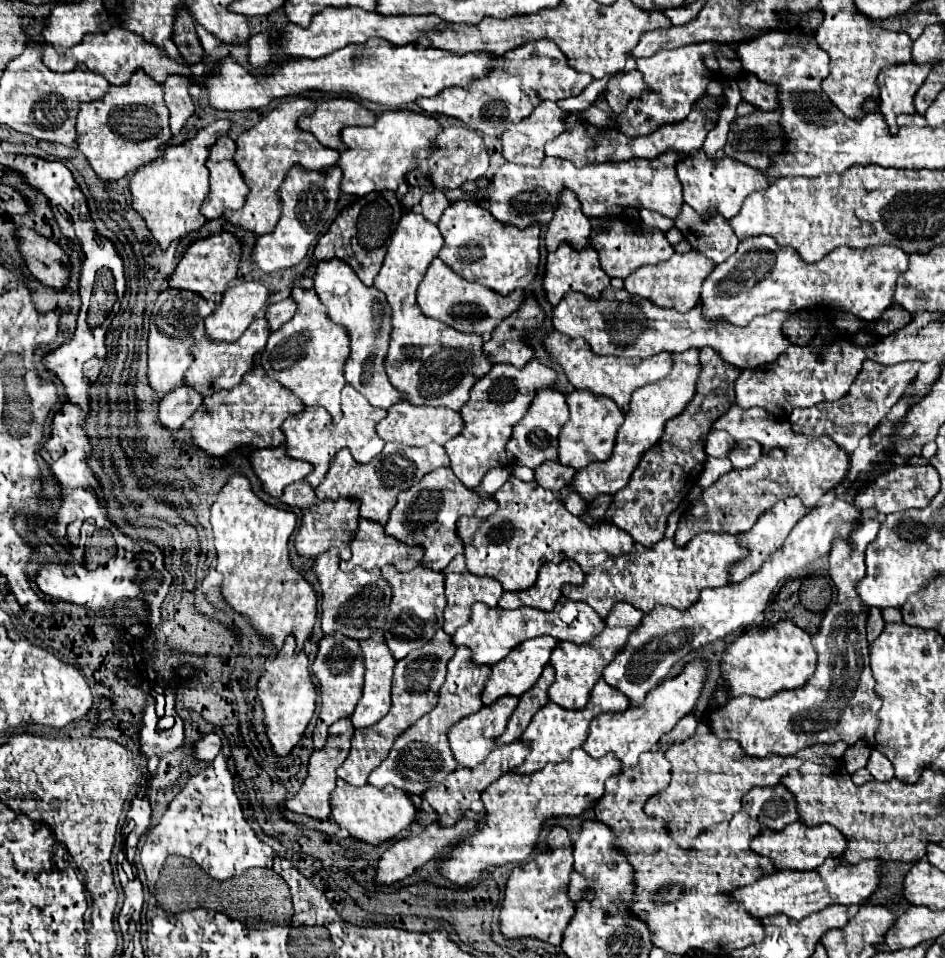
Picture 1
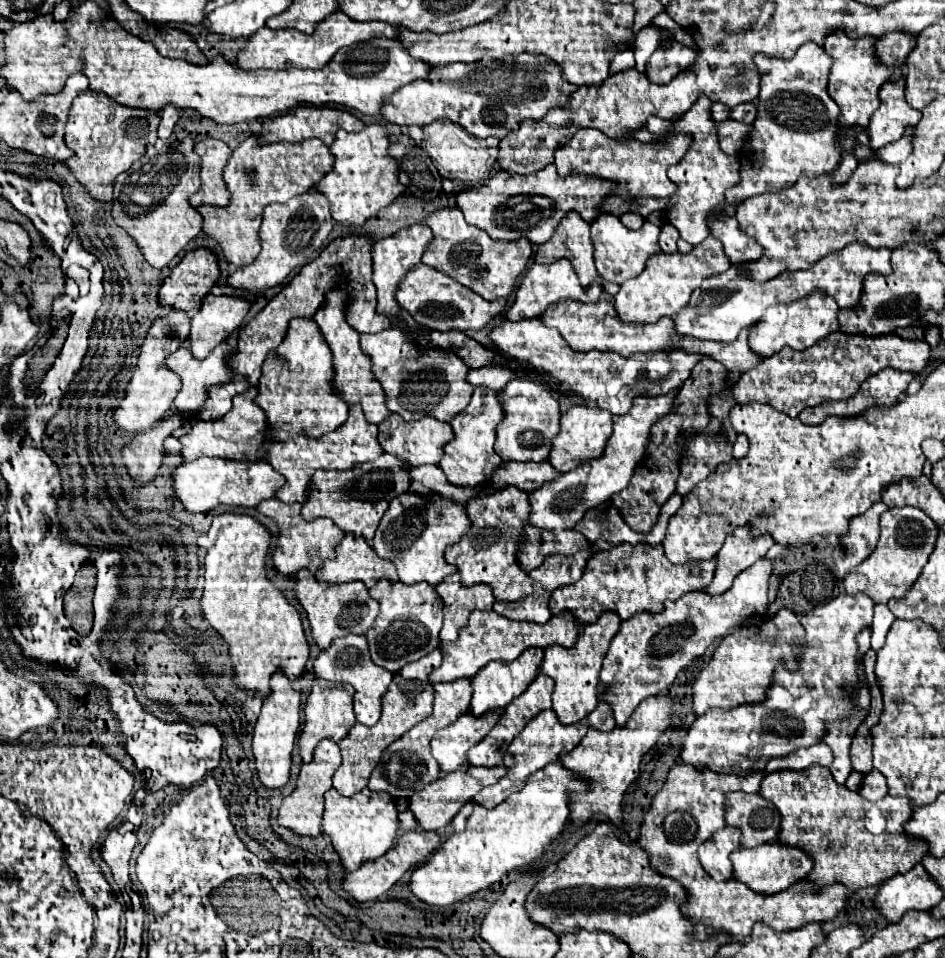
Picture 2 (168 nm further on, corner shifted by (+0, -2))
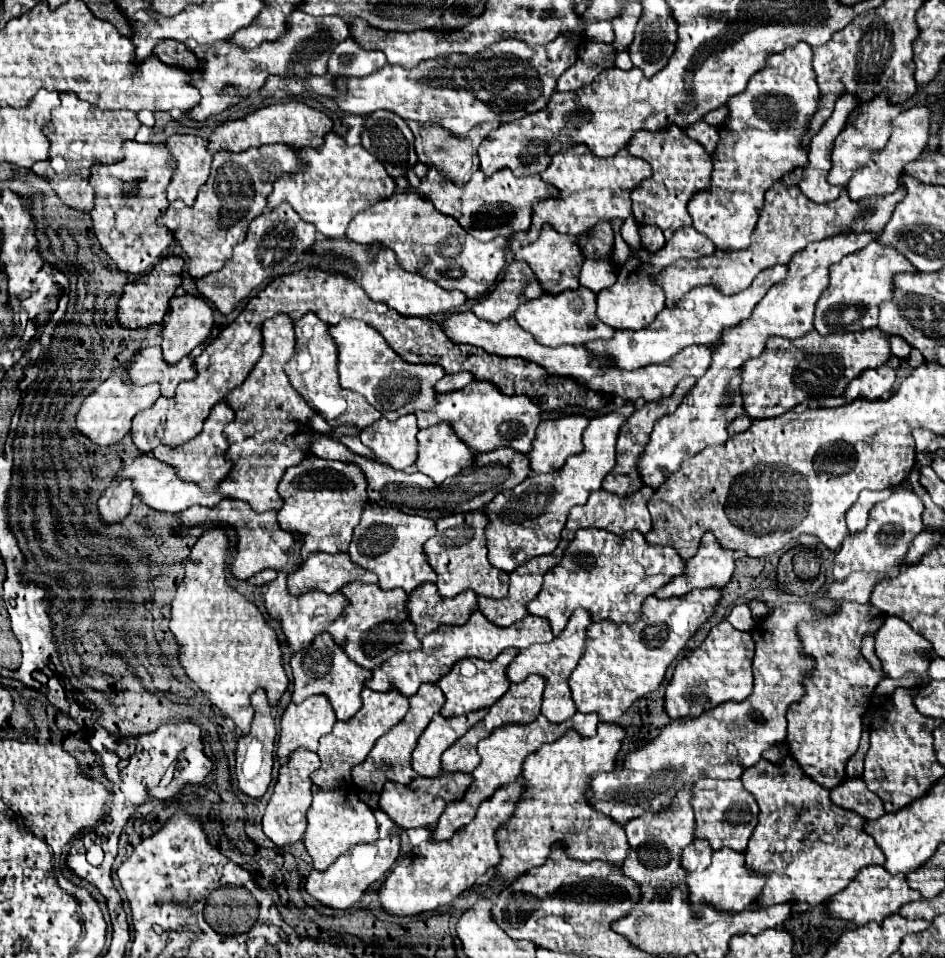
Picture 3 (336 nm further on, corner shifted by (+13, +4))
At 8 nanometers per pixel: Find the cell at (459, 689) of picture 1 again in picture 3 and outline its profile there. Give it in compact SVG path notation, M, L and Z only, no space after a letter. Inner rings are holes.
M422 684L420 690L414 696L410 696L408 700L410 700L410 712L406 712L404 720L398 722L386 736L382 736L382 740L378 740L378 744L374 744L374 748L370 750L370 756L362 764L354 766L354 772L350 776L358 788L362 788L366 792L380 792L384 782L388 782L388 780L400 782L400 784L406 784L412 780L410 756L412 756L416 742L418 742L420 734L424 732L426 724L430 724L432 716L436 712L440 712L444 696L442 696L440 688L434 688L434 684Z

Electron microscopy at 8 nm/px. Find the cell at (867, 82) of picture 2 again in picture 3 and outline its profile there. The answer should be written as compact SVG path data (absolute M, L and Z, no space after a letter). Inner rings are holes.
M844 94L838 98L832 116L824 122L818 134L812 138L808 152L808 166L804 170L804 180L798 184L800 190L814 202L832 202L842 192L840 186L830 186L826 182L830 170L830 152L838 132L842 132L848 114L856 108L856 98Z

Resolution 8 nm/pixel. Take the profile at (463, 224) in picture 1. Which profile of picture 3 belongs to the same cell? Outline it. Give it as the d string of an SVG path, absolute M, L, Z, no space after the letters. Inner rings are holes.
M406 192L386 196L354 216L346 230L346 238L358 244L380 244L394 250L400 268L422 274L422 278L428 278L446 290L460 290L468 300L480 300L490 292L506 264L504 256L508 250L506 238L500 236L492 242L478 242L454 218L436 212L428 200Z

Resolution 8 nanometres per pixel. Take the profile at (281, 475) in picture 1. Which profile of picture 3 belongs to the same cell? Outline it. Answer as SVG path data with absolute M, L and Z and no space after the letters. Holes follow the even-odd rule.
M138 456L132 464L126 464L120 472L118 472L118 480L126 480L130 478L132 480L132 488L136 492L136 496L152 510L158 510L158 512L172 512L172 514L178 514L178 512L184 512L188 510L190 506L214 506L222 500L222 494L220 492L202 492L196 484L190 484L190 482L184 482L178 478L178 474L174 472L174 468L158 462L154 456Z

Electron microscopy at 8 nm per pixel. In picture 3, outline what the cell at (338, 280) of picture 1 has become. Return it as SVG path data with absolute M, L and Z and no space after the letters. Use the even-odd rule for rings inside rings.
M302 316L294 322L294 336L296 336L296 354L286 362L286 372L290 378L290 384L298 394L304 396L304 400L318 414L326 416L328 424L342 426L350 424L358 430L370 426L380 418L380 412L374 410L362 396L340 388L338 384L338 350L334 340L328 334L328 324L322 324L316 316Z

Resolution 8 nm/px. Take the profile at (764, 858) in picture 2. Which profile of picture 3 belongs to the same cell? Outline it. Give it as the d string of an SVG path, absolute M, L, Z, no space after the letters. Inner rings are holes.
M722 848L714 852L712 864L706 870L686 874L690 904L694 904L694 908L700 908L702 904L710 904L722 912L742 912L750 908L758 898L764 882L766 882L764 876L748 872L748 868L744 866L744 854L734 852L730 848Z

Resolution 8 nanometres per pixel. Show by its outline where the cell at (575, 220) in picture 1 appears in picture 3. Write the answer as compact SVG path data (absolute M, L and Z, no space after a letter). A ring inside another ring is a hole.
M544 226L538 240L524 246L520 252L514 254L516 260L522 260L526 262L534 276L538 276L538 282L542 286L542 290L546 294L558 294L562 290L574 290L578 288L578 274L580 274L580 266L584 262L582 254L580 254L580 248L576 244L576 236L570 236L570 234L560 234L560 232L554 232L554 228L550 226Z

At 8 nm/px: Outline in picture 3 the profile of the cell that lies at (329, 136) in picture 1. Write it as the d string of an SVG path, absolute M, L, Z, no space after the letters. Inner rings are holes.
M284 102L284 104L272 104L266 108L260 108L252 114L246 114L244 118L226 122L222 126L218 126L208 140L208 150L210 152L218 152L218 150L228 150L228 152L244 152L248 148L260 148L264 144L286 144L292 146L296 150L300 150L302 146L310 146L310 148L320 148L324 136L332 130L332 120L316 110L310 108L302 102Z

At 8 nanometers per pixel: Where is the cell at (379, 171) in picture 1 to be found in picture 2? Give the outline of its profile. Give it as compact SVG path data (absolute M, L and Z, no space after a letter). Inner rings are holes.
M379 122L367 124L361 132L337 132L331 144L331 154L335 156L333 170L325 174L317 188L329 198L331 214L339 224L359 226L405 191L397 176L397 162L389 156L389 146L389 132Z

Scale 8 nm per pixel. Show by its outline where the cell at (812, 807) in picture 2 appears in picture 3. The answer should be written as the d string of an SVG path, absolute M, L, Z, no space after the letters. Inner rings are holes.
M788 756L780 766L774 766L766 760L750 766L742 774L742 784L748 792L754 794L760 806L760 820L746 848L746 868L754 874L766 876L766 884L756 900L756 906L770 904L796 904L794 914L802 914L812 906L822 904L826 898L844 890L848 882L870 864L884 864L884 854L876 846L874 838L864 832L864 818L856 812L844 810L830 800L830 792L810 780L800 766Z

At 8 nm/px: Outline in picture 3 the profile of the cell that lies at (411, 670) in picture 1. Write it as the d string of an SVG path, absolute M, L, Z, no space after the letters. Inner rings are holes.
M364 688L360 696L362 696L362 708L356 712L356 716L350 718L348 722L336 722L330 736L322 736L322 740L320 740L316 754L322 764L318 770L314 770L314 776L310 776L310 778L322 790L348 788L352 784L350 770L356 764L364 762L368 752L376 744L376 740L380 736L384 736L392 726L396 726L404 718L404 714L408 712L408 698L398 694L396 690L374 692L374 690Z

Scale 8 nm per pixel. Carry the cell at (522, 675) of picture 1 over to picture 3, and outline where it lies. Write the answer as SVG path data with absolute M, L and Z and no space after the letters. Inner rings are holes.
M506 648L506 652L502 652L492 662L465 658L460 660L459 664L454 664L454 668L446 676L442 676L442 680L436 682L436 686L444 692L444 698L446 698L440 714L444 718L450 718L450 716L474 712L480 708L490 708L510 688L510 682L506 678L506 668L510 666L510 662L514 660L516 654L518 654L516 648Z

